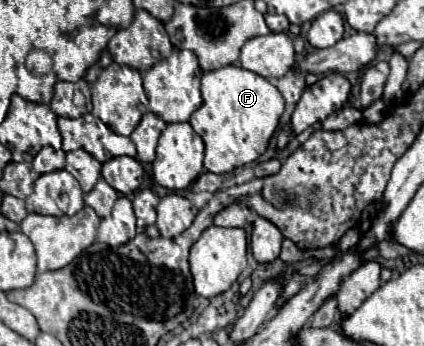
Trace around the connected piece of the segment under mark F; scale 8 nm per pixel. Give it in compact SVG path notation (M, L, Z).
M227 65L201 77L201 95L203 103L193 111L189 123L205 143L205 169L211 173L231 173L255 161L267 149L285 109L277 87L257 73Z

